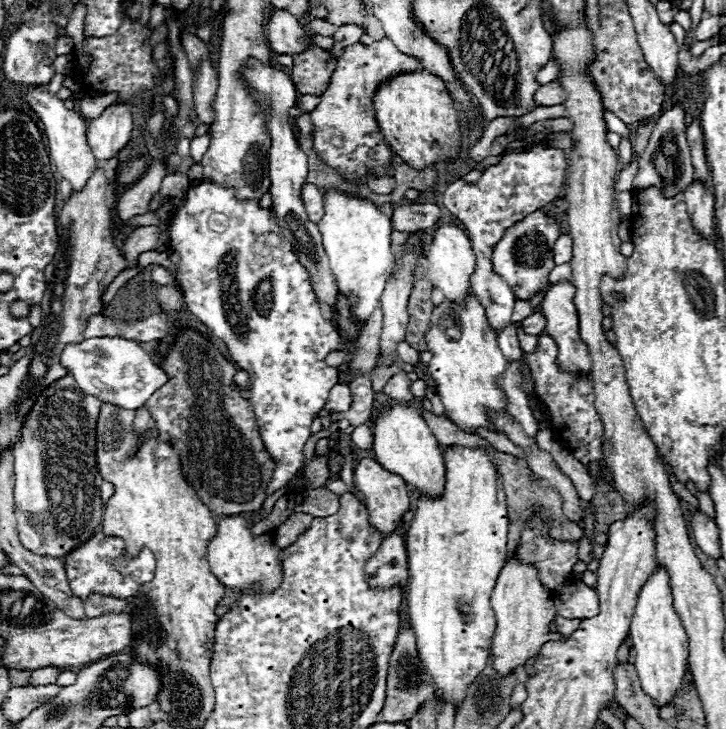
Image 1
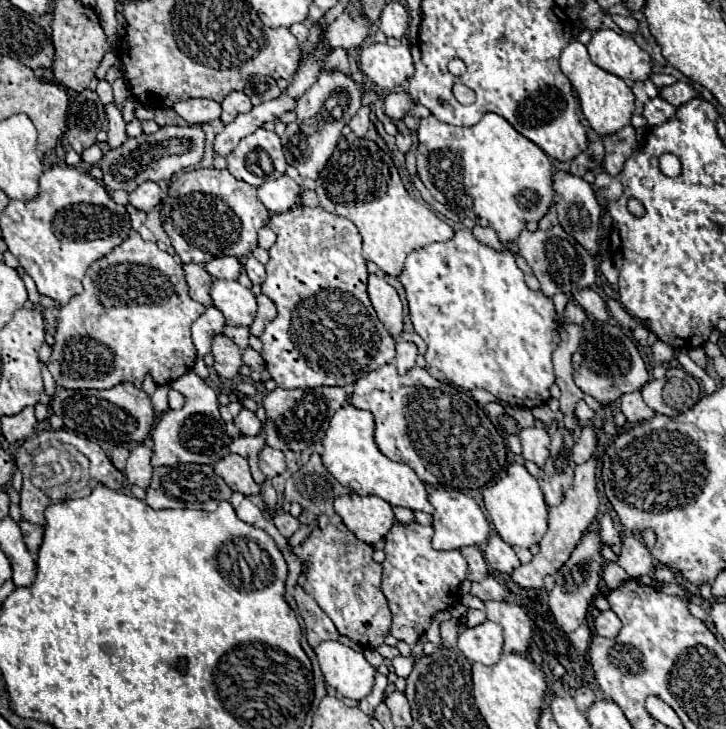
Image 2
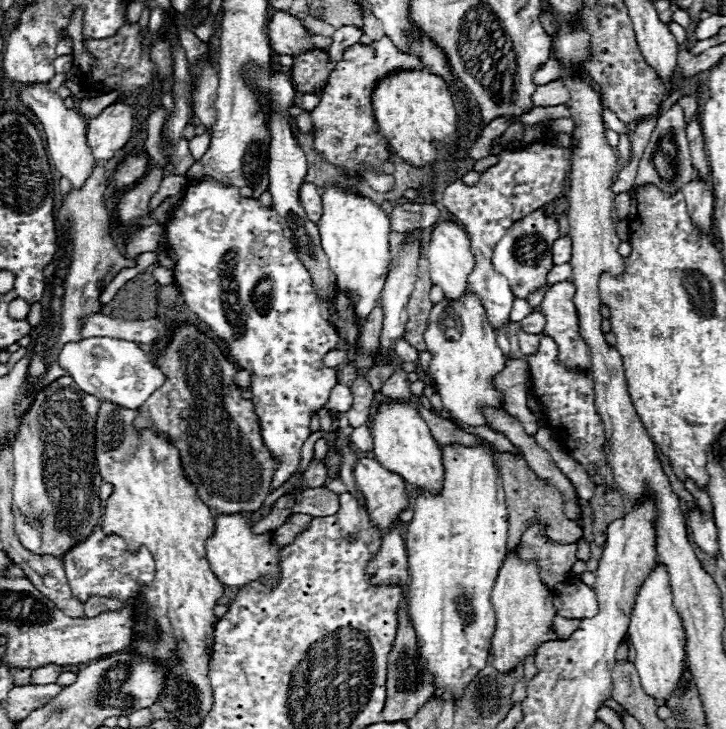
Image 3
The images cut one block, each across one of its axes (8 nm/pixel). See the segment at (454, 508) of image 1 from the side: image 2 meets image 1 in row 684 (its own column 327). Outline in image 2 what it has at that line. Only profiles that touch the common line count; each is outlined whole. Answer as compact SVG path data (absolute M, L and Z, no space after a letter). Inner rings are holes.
M344 404L330 420L328 434L322 440L324 452L322 462L328 472L346 488L360 496L380 496L392 506L404 506L410 510L422 510L432 514L434 506L428 502L426 484L416 476L416 472L384 456L374 442L374 416L368 410L358 410L352 404Z

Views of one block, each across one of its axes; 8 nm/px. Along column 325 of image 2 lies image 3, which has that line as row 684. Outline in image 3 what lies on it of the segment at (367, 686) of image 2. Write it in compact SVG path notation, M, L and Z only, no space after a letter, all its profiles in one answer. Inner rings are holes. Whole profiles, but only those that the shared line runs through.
M656 564L648 578L640 584L628 618L628 638L636 650L634 666L638 670L642 688L658 702L664 702L664 698L668 698L680 684L682 662L686 658L686 634L680 616L672 604L668 572L662 564Z

